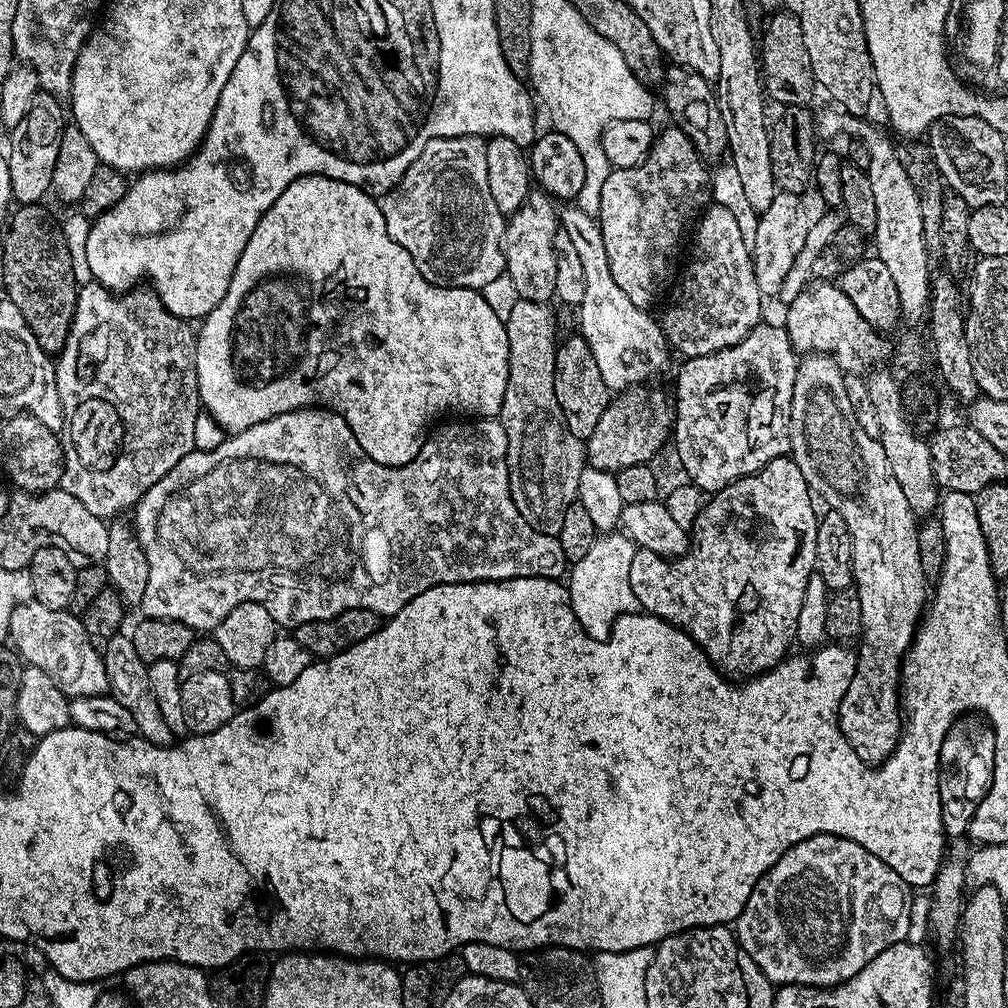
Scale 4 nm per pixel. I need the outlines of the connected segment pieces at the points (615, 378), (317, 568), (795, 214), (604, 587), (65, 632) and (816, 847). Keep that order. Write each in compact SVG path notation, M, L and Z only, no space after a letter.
M564 206L559 209L558 224L566 238L574 242L574 251L582 262L582 274L586 274L586 294L582 294L582 302L578 305L578 332L586 338L594 362L598 362L602 382L606 382L609 390L616 394L631 385L643 385L668 364L670 345L663 327L657 317L655 320L651 316L651 311L634 306L634 302L630 302L618 287L618 282L614 282L606 258L606 244L602 242L600 221L593 213L575 206Z
M319 406L278 414L266 422L258 422L258 426L250 426L250 430L229 435L209 452L194 450L186 454L186 458L182 458L182 462L178 462L174 470L170 470L162 479L154 482L154 486L150 486L147 494L134 505L134 531L140 539L150 568L146 594L142 594L142 602L139 605L144 611L143 615L150 620L182 622L200 634L207 633L204 632L207 628L208 631L216 629L222 618L226 618L226 614L234 610L234 606L246 602L258 602L266 606L266 610L270 610L270 614L280 626L329 620L351 608L374 610L382 618L387 618L402 610L402 606L406 606L406 602L410 602L418 594L439 584L517 580L520 576L545 576L547 580L563 577L566 561L559 539L534 530L534 526L530 526L530 522L522 518L522 514L518 514L518 506L514 506L514 498L508 485L506 430L500 425L499 419L468 418L460 423L464 424L448 424L440 429L437 427L424 441L422 450L415 458L396 468L370 459L366 450L362 450L358 438L354 438L350 426L346 426L344 419L338 413Z
M777 191L774 202L764 212L759 213L755 245L752 249L752 269L754 278L758 282L761 297L775 297L786 278L787 270L795 260L795 256L802 250L806 239L810 215L804 209L799 195L794 192Z
M622 532L603 533L590 546L586 558L571 565L570 575L566 580L568 597L580 627L590 638L607 640L619 616L637 611L634 590L630 590L630 562L636 549L633 541Z
M36 599L27 600L14 608L10 616L8 638L17 655L29 666L45 671L54 681L64 696L69 699L78 697L103 696L108 692L109 676L106 674L103 655L89 641L85 632L83 619L67 609L50 610L48 606L38 603Z
M823 832L817 836L806 838L795 844L790 850L786 850L786 854L782 854L778 858L776 865L765 876L760 877L742 914L734 921L734 935L738 941L738 948L750 954L757 963L758 969L762 974L766 974L766 978L775 986L801 984L807 988L833 988L835 984L845 984L847 980L854 978L854 974L858 974L858 970L862 970L862 966L866 966L874 958L878 958L878 954L882 954L882 950L908 940L911 905L909 885L904 883L904 879L897 872L890 870L890 866L886 862L882 862L874 854L870 854L870 850L858 846L858 842L850 842L841 836L831 836Z

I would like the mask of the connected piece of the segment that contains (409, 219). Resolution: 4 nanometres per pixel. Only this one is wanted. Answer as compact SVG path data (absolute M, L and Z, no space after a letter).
M447 136L430 141L422 150L422 154L418 154L418 158L414 158L414 162L404 171L400 181L389 188L385 196L379 197L378 203L382 210L382 218L386 218L386 230L390 234L390 238L394 238L394 242L398 242L398 246L402 246L408 251L410 258L414 258L414 266L418 266L418 270L422 274L422 278L426 278L426 282L437 284L443 288L474 288L480 290L488 282L505 273L504 226L506 217L500 213L498 206L494 206L494 198L490 198L490 182L486 182L486 143L481 137Z

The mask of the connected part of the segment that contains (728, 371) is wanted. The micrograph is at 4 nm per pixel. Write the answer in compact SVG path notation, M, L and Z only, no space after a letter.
M761 322L746 334L734 346L723 348L717 352L711 352L705 356L689 356L683 361L680 373L676 376L676 394L674 392L675 405L675 425L674 442L676 440L676 456L680 459L680 464L684 467L684 472L689 481L706 494L715 494L728 484L733 484L735 480L741 480L744 476L751 476L753 472L760 471L770 462L779 456L789 455L792 451L790 442L790 398L794 394L794 378L796 377L796 365L798 363L798 353L793 348L788 337L787 327L776 324Z

